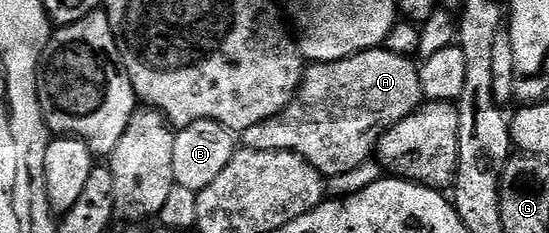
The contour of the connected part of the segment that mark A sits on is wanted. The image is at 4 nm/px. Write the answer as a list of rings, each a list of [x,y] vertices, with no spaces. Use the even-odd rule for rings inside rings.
[[[383,48],[363,50],[342,60],[311,63],[303,71],[300,87],[291,104],[272,118],[254,124],[254,128],[243,130],[242,146],[258,152],[291,152],[329,180],[369,161],[381,136],[394,128],[394,124],[410,116],[421,104],[420,72],[412,58],[403,58]]]

